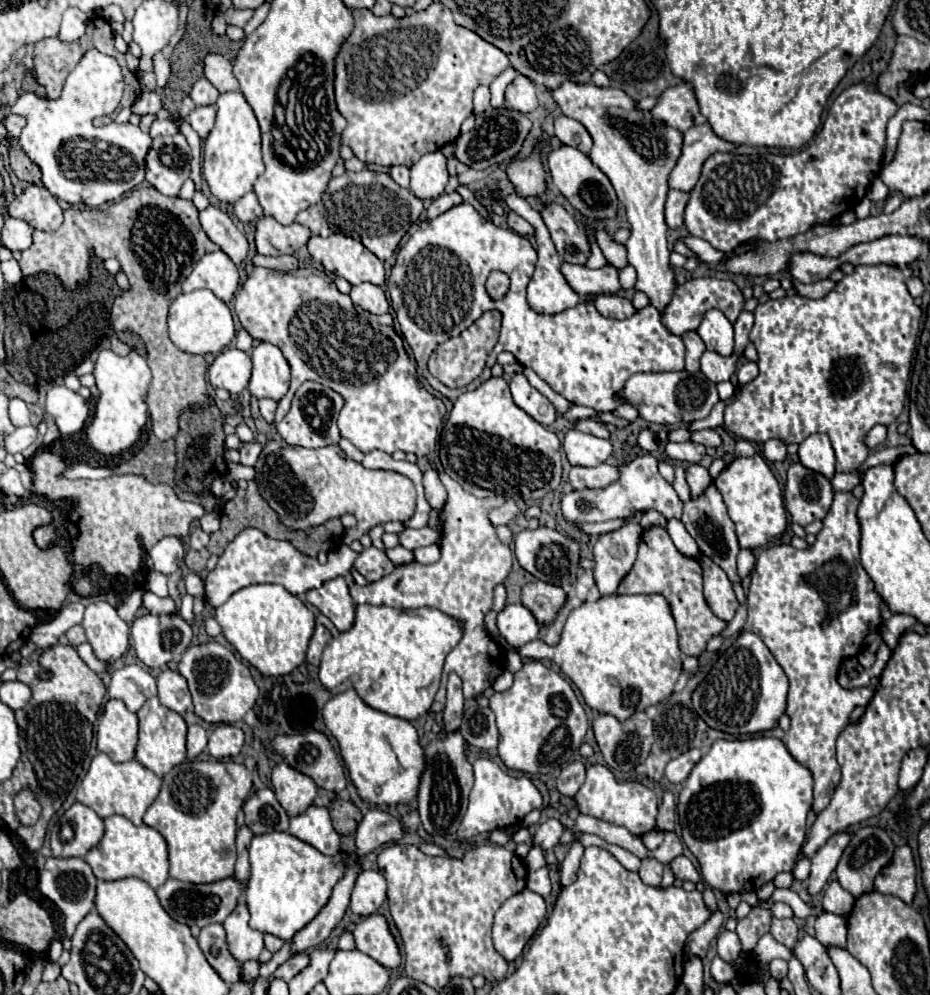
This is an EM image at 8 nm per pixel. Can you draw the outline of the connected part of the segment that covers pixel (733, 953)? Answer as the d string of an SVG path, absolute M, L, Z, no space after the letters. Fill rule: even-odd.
M722 930L718 936L718 956L726 962L732 962L740 954L740 938L736 932Z

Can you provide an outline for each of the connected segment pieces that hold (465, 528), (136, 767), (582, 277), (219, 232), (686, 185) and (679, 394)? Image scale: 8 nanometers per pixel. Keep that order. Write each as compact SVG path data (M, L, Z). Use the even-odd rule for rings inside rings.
M446 472L440 474L442 484L448 490L448 500L442 508L442 556L434 564L402 564L396 566L396 570L388 576L384 576L378 582L372 582L368 586L354 584L350 588L350 594L356 604L384 604L400 610L414 610L420 607L435 607L444 614L452 616L454 620L460 620L462 624L462 640L458 646L446 656L444 672L442 672L442 684L434 698L432 710L440 712L444 708L444 696L446 696L446 678L450 672L456 672L464 682L464 698L474 698L480 692L484 692L492 682L502 674L506 652L488 636L484 628L484 614L492 608L492 590L496 584L504 582L508 574L512 572L512 550L500 542L496 536L496 528L488 520L488 510L492 506L502 506L504 498L476 498L456 480L452 480Z
M96 754L88 774L78 786L76 800L90 806L100 818L110 818L114 814L126 816L132 824L140 826L144 812L150 808L150 804L156 800L162 786L162 778L158 778L152 770L142 766L136 760L116 764L106 754Z
M562 264L562 274L572 286L574 292L580 296L596 296L596 294L618 294L622 290L620 278L618 278L618 268L612 264L606 264L598 270L592 270L588 266L580 264Z
M208 206L204 212L200 212L200 224L208 238L218 244L236 266L240 266L248 258L248 240L234 226L232 218L226 212Z
M710 124L692 126L688 132L684 132L684 148L678 164L674 166L668 184L670 188L690 192L700 178L700 168L704 166L704 160L716 152L734 152L736 144L722 140L714 134Z
M658 372L658 374L636 374L624 386L624 398L628 404L636 406L640 418L654 424L676 426L680 422L702 420L710 414L712 406L720 400L716 384L708 380L702 372Z

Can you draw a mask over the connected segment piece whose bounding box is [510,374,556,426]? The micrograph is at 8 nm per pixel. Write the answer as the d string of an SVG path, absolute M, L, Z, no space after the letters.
M524 374L512 376L510 392L512 392L514 402L542 426L550 426L556 420L554 404L544 394L540 394L536 388L532 388Z

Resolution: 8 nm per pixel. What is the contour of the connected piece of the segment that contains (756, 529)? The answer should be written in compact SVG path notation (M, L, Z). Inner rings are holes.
M754 454L750 458L734 458L714 482L728 506L732 522L736 524L736 536L740 548L754 552L758 548L768 546L772 540L784 534L788 518L786 518L782 490L760 454Z

